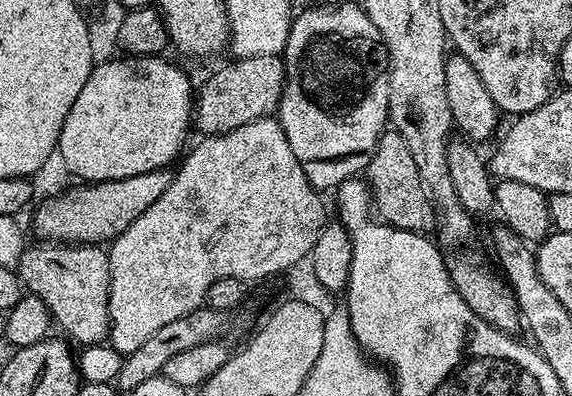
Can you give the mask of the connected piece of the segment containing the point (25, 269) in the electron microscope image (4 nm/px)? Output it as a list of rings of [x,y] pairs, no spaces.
[[[39,241],[36,242],[36,247],[31,245],[24,246],[21,257],[19,258],[19,266],[17,268],[17,274],[19,276],[19,282],[30,294],[41,297],[41,301],[51,311],[51,317],[56,328],[60,327],[62,334],[66,336],[68,340],[81,343],[84,348],[92,347],[95,344],[102,344],[104,340],[111,334],[111,326],[109,325],[109,257],[107,251],[99,245],[56,245],[51,241]]]

